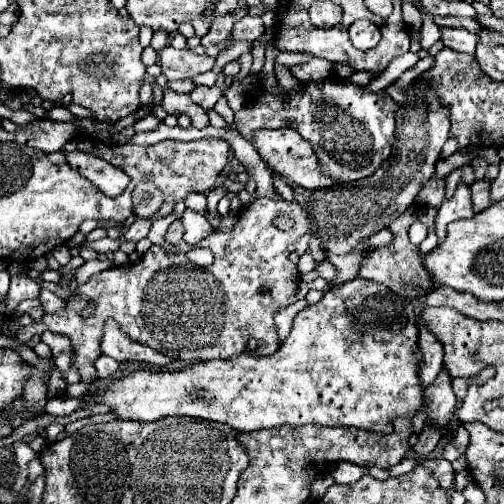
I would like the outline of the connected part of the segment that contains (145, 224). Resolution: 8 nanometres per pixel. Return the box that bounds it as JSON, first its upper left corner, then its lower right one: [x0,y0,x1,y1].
[125,218,151,243]

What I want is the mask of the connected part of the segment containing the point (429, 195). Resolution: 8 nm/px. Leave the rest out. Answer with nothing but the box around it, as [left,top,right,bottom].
[416,177,444,207]

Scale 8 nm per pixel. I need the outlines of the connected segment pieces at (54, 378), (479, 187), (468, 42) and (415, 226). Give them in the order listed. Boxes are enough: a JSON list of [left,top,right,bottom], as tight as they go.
[[47,368,67,398],[470,179,492,213],[442,29,478,55],[410,219,426,245]]

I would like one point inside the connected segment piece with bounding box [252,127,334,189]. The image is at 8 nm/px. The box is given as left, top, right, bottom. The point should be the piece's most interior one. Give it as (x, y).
(284, 150)

